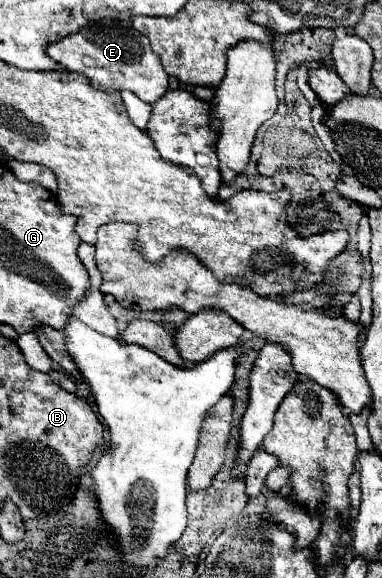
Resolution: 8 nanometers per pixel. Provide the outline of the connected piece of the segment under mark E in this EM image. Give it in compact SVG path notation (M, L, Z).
M110 18L96 20L76 34L66 36L48 46L48 56L62 64L68 72L80 72L90 78L90 84L104 92L130 90L144 102L154 104L168 90L168 74L160 58L152 52L150 40L132 28L130 22Z

